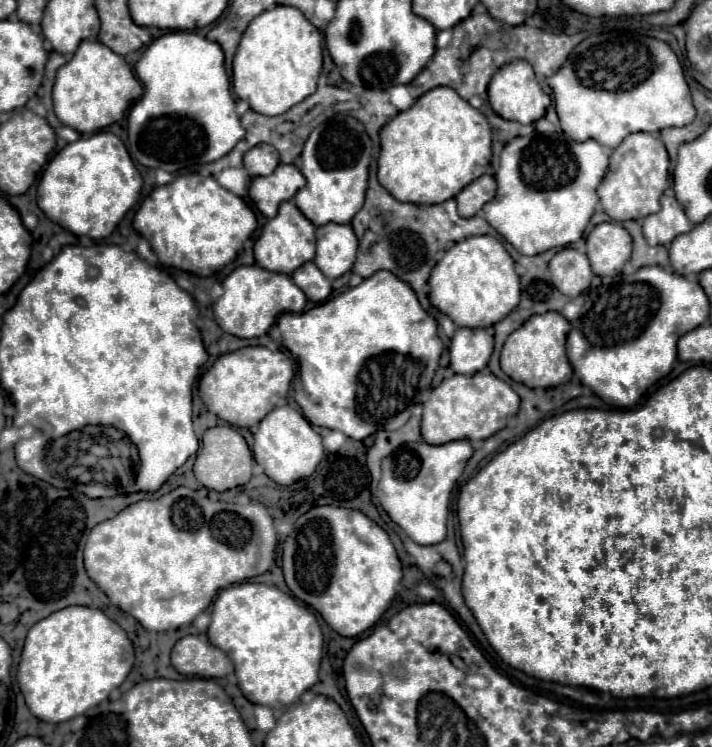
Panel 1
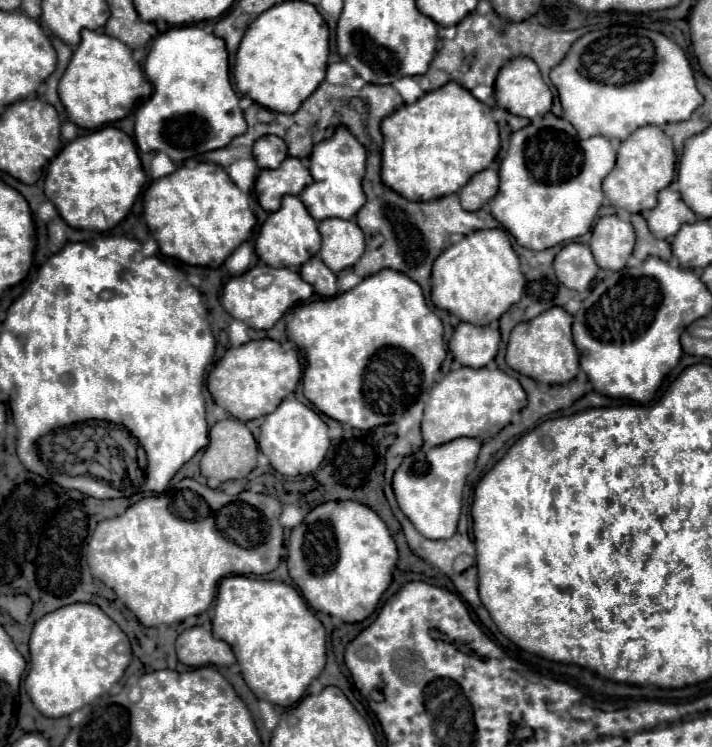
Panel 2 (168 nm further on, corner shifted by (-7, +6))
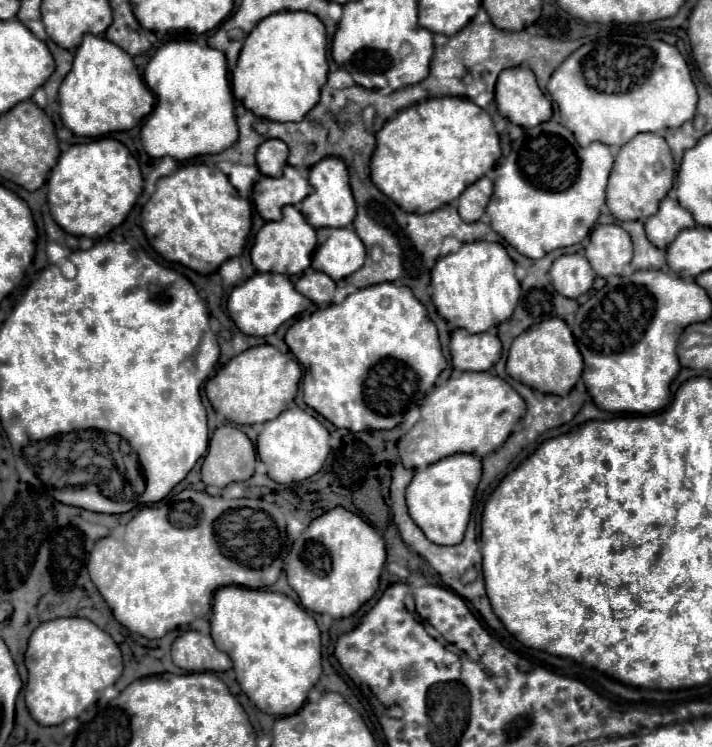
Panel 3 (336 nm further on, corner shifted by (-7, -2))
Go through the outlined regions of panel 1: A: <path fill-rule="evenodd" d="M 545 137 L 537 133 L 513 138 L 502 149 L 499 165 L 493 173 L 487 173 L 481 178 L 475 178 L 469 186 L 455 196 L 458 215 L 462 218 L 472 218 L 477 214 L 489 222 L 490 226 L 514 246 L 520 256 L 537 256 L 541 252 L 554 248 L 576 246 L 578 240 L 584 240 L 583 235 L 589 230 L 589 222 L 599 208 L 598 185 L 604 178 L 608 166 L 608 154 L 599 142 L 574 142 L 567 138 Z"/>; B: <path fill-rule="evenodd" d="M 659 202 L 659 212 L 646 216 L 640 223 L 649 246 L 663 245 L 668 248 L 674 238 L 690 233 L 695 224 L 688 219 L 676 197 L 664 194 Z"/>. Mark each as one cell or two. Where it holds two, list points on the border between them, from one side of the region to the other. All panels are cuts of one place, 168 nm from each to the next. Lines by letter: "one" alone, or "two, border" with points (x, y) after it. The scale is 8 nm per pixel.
A: two, border (493, 173), (496, 184), (495, 193), (480, 209), (481, 211)
B: one

